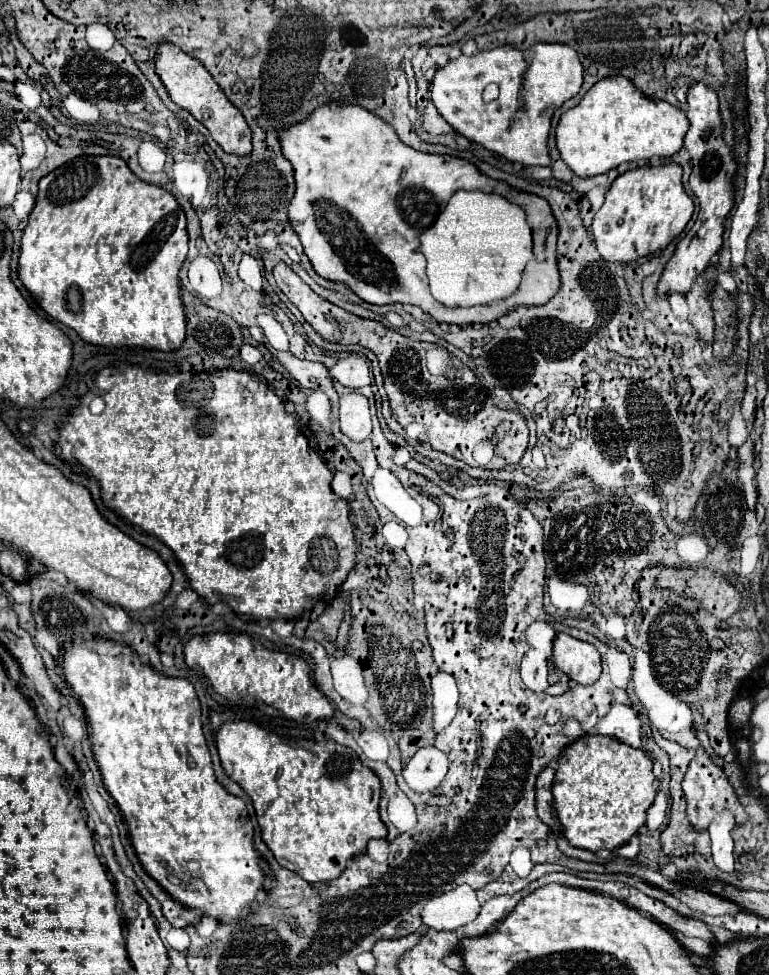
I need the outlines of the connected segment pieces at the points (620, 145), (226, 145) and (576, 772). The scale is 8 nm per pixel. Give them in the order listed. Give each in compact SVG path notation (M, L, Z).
M607 76L599 80L583 98L581 102L567 110L557 126L557 148L561 152L563 162L577 174L577 176L597 176L603 172L609 172L617 168L623 162L633 162L633 160L649 160L653 156L661 158L671 158L683 148L683 138L689 130L687 116L671 106L665 100L653 100L647 98L639 88L635 88L629 78L623 76Z
M161 44L157 50L157 74L163 80L171 100L181 106L183 110L189 110L193 118L197 118L213 136L213 140L227 152L227 154L237 154L237 156L247 156L251 154L251 128L247 126L241 110L237 110L219 84L213 80L213 76L191 56L181 52L177 46L171 44Z
M585 734L571 742L559 758L551 784L553 806L571 846L591 852L613 852L645 826L645 812L653 804L653 768L647 752L631 748L611 736Z

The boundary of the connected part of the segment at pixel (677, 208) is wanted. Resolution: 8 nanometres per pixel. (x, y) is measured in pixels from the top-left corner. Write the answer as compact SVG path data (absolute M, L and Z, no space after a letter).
M643 166L627 170L609 188L605 204L595 214L591 232L599 254L609 262L631 262L665 248L687 226L693 214L693 200L685 194L681 166Z

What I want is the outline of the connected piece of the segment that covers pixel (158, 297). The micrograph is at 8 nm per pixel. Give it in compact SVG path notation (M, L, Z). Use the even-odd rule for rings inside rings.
M81 156L75 158L61 168L53 170L39 182L37 204L29 214L29 224L23 230L21 238L21 256L19 256L19 278L23 286L31 292L31 296L39 302L39 306L57 322L73 328L85 342L95 346L109 346L109 348L125 348L125 346L141 346L141 348L155 348L161 352L173 352L183 346L185 340L185 314L181 304L181 282L179 282L179 268L187 258L187 224L185 212L177 204L177 200L163 188L147 184L139 180L121 158L117 156Z

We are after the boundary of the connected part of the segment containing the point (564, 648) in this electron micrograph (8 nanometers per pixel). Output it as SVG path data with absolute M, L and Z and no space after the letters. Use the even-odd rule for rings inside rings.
M569 634L555 638L553 664L577 684L593 684L601 674L601 654L597 648Z

